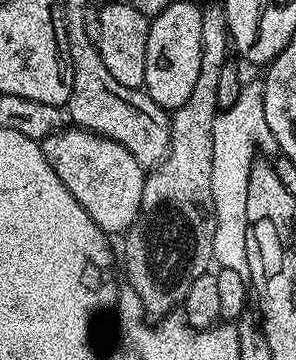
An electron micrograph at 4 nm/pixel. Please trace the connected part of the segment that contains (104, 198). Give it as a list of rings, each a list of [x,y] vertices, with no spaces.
[[[65,127],[57,133],[51,133],[44,138],[42,148],[50,167],[54,167],[58,179],[62,179],[70,195],[74,195],[74,199],[82,203],[86,215],[94,219],[97,227],[106,235],[127,233],[128,228],[136,222],[136,217],[140,213],[142,187],[146,176],[145,166],[140,165],[138,159],[134,159],[134,155],[130,155],[130,151],[126,151],[126,147],[122,147],[118,142],[102,136],[101,133],[92,133],[89,129],[79,127]]]

